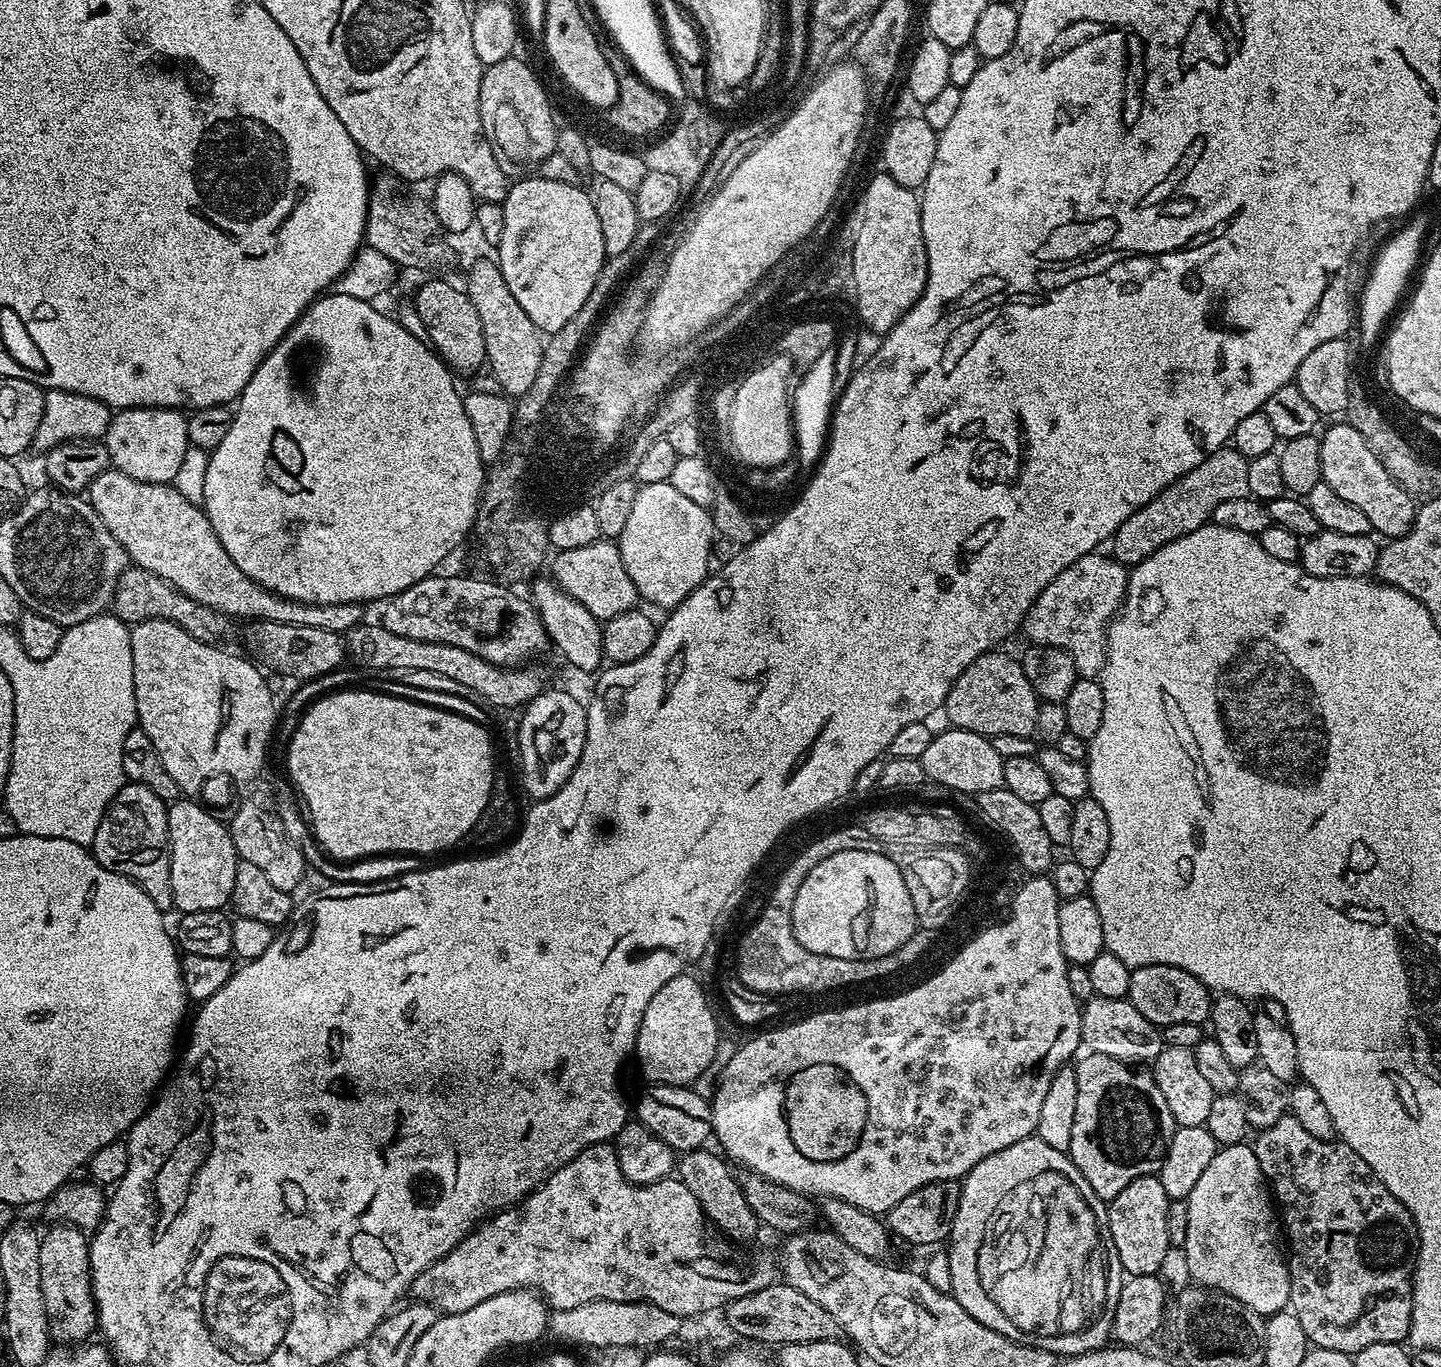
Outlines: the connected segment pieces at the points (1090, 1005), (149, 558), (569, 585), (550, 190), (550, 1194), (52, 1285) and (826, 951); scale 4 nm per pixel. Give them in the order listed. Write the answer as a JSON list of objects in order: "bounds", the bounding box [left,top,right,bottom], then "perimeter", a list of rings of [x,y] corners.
[{"bounds":[1080,995,1166,1062],"perimeter":[[[1094,995],[1080,1013],[1080,1035],[1091,1051],[1125,1062],[1155,1062],[1166,1047],[1161,1029],[1151,1024],[1127,998],[1119,1000]]]},{"bounds":[86,470,365,634],"perimeter":[[[109,470],[94,478],[86,499],[102,522],[106,522],[106,530],[114,534],[135,567],[156,574],[170,582],[178,592],[194,598],[194,602],[202,602],[202,606],[210,606],[223,616],[241,616],[247,622],[273,620],[290,626],[315,626],[317,630],[341,634],[356,628],[365,619],[363,603],[303,604],[276,596],[246,578],[218,542],[203,507],[186,502],[171,484],[138,482],[126,474]]]},{"bounds":[551,538,637,622],"perimeter":[[[599,538],[588,546],[557,551],[555,555],[551,579],[566,595],[586,606],[597,620],[603,622],[637,607],[636,587],[630,582],[630,574],[626,574],[626,566],[622,566],[619,547],[611,539]]]},{"bounds":[498,180,606,334],"perimeter":[[[520,180],[509,187],[502,201],[504,229],[498,245],[502,278],[506,278],[506,286],[510,286],[522,310],[530,314],[530,322],[534,322],[534,326],[544,334],[562,329],[581,310],[595,283],[602,279],[603,272],[600,271],[606,263],[602,226],[598,226],[598,214],[594,214],[591,195],[574,185],[567,180]]]},{"bounds":[410,1143,722,1318],"perimeter":[[[611,1143],[592,1144],[589,1148],[583,1148],[580,1153],[572,1157],[569,1164],[563,1164],[557,1168],[556,1172],[545,1180],[536,1191],[524,1197],[519,1204],[507,1209],[500,1210],[491,1218],[485,1219],[479,1226],[473,1228],[470,1235],[460,1243],[454,1250],[450,1250],[450,1254],[446,1254],[438,1262],[434,1262],[422,1274],[418,1274],[418,1278],[414,1278],[410,1292],[417,1301],[431,1302],[441,1313],[461,1312],[462,1310],[470,1310],[474,1306],[478,1306],[478,1302],[486,1302],[486,1298],[494,1298],[503,1292],[513,1292],[519,1288],[529,1290],[538,1290],[539,1295],[546,1301],[549,1309],[565,1312],[566,1310],[574,1310],[574,1306],[586,1306],[586,1302],[598,1302],[605,1300],[606,1302],[630,1302],[631,1304],[653,1304],[662,1310],[666,1310],[670,1314],[674,1314],[678,1318],[685,1316],[693,1316],[699,1312],[706,1310],[721,1309],[722,1290],[714,1290],[716,1284],[712,1286],[710,1280],[704,1280],[700,1276],[696,1276],[696,1272],[680,1268],[676,1264],[672,1264],[670,1260],[664,1260],[664,1256],[660,1254],[658,1248],[654,1248],[654,1240],[650,1238],[650,1234],[660,1234],[660,1210],[650,1210],[650,1208],[642,1208],[642,1190],[638,1190],[638,1184],[632,1184],[622,1174],[620,1163],[616,1157],[616,1149]]]},{"bounds":[38,1222,98,1345],"perimeter":[[[56,1222],[48,1233],[40,1236],[38,1250],[41,1271],[42,1299],[48,1315],[48,1326],[53,1341],[61,1340],[61,1345],[76,1344],[84,1340],[98,1328],[96,1299],[92,1293],[92,1267],[88,1246],[89,1237],[85,1229],[75,1228],[73,1224]]]},{"bounds":[792,850,918,960],"perimeter":[[[842,850],[822,858],[810,874],[798,886],[798,898],[792,907],[794,938],[806,950],[821,958],[850,958],[851,960],[877,960],[894,954],[913,936],[918,927],[914,902],[910,902],[910,890],[906,890],[904,869],[884,852],[866,850]]]}]

